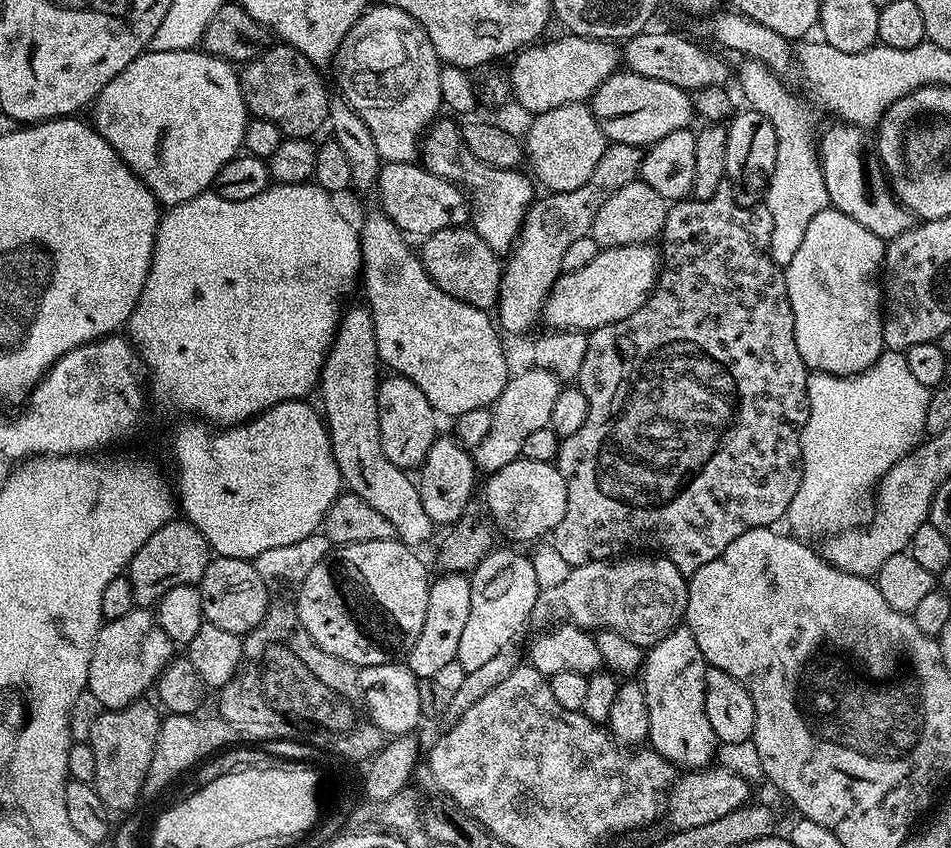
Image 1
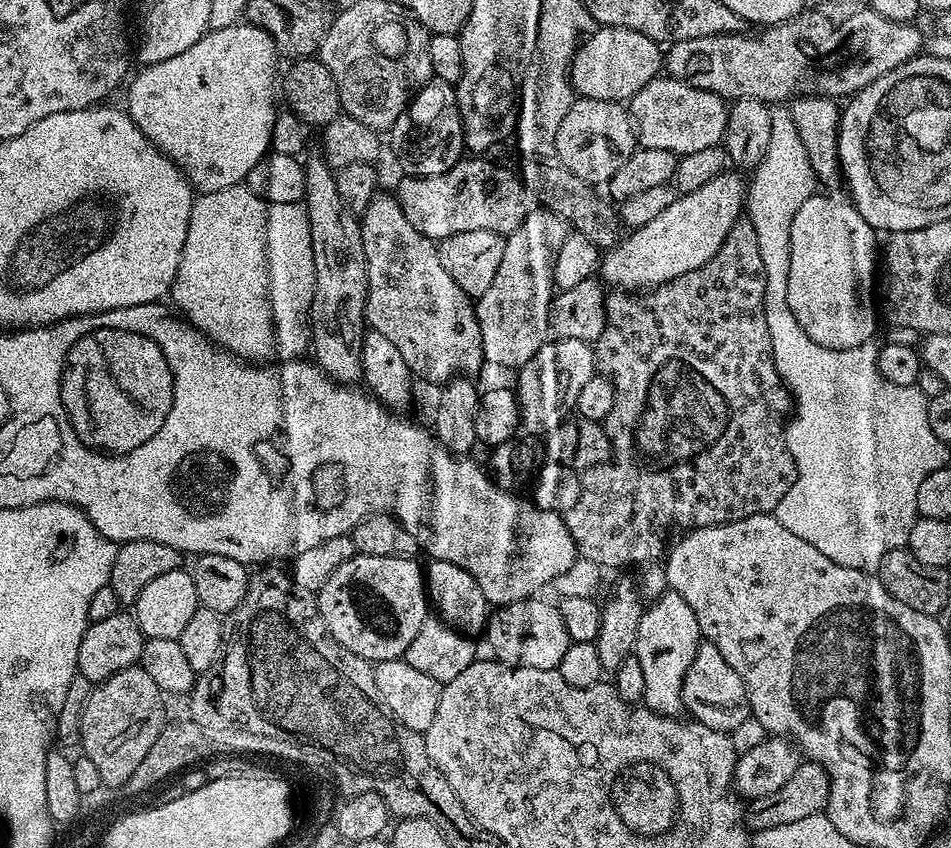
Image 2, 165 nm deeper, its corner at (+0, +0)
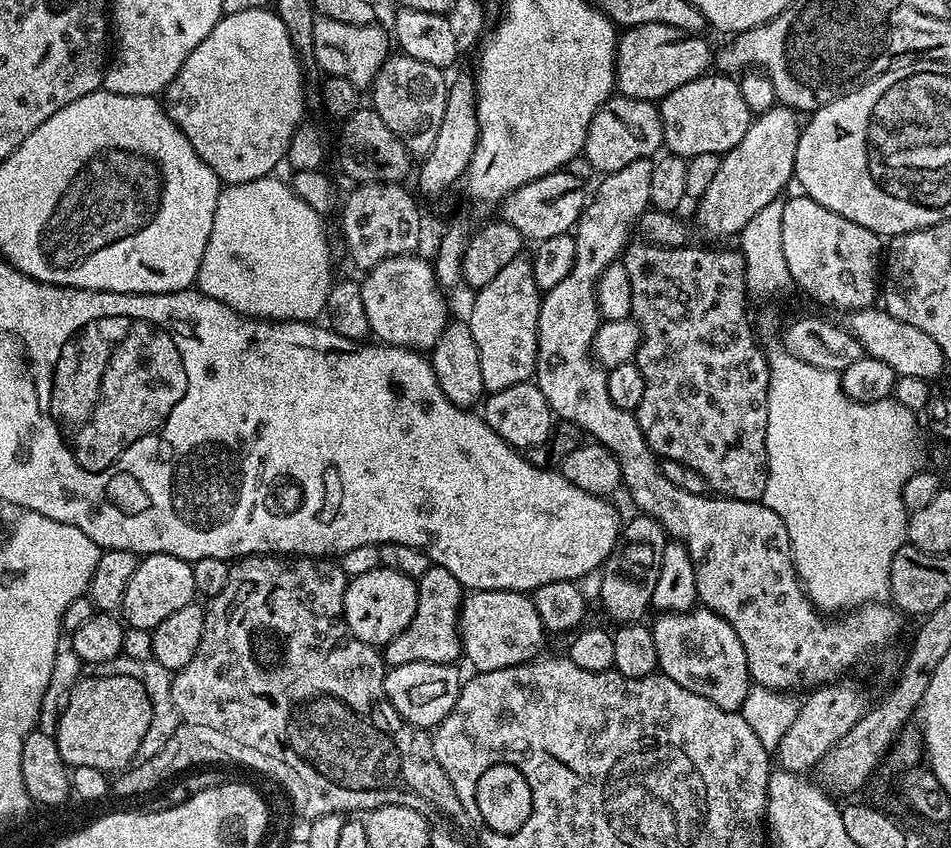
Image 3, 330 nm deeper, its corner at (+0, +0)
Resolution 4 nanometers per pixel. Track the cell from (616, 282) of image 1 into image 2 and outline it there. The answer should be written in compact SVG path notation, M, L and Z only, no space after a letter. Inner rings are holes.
M725 170L699 190L677 195L676 200L670 202L658 218L646 222L646 226L631 229L619 243L603 253L599 279L609 289L632 294L637 290L651 290L706 266L706 262L718 254L722 242L726 242L730 230L745 211L746 180L739 175L743 176L739 171Z

